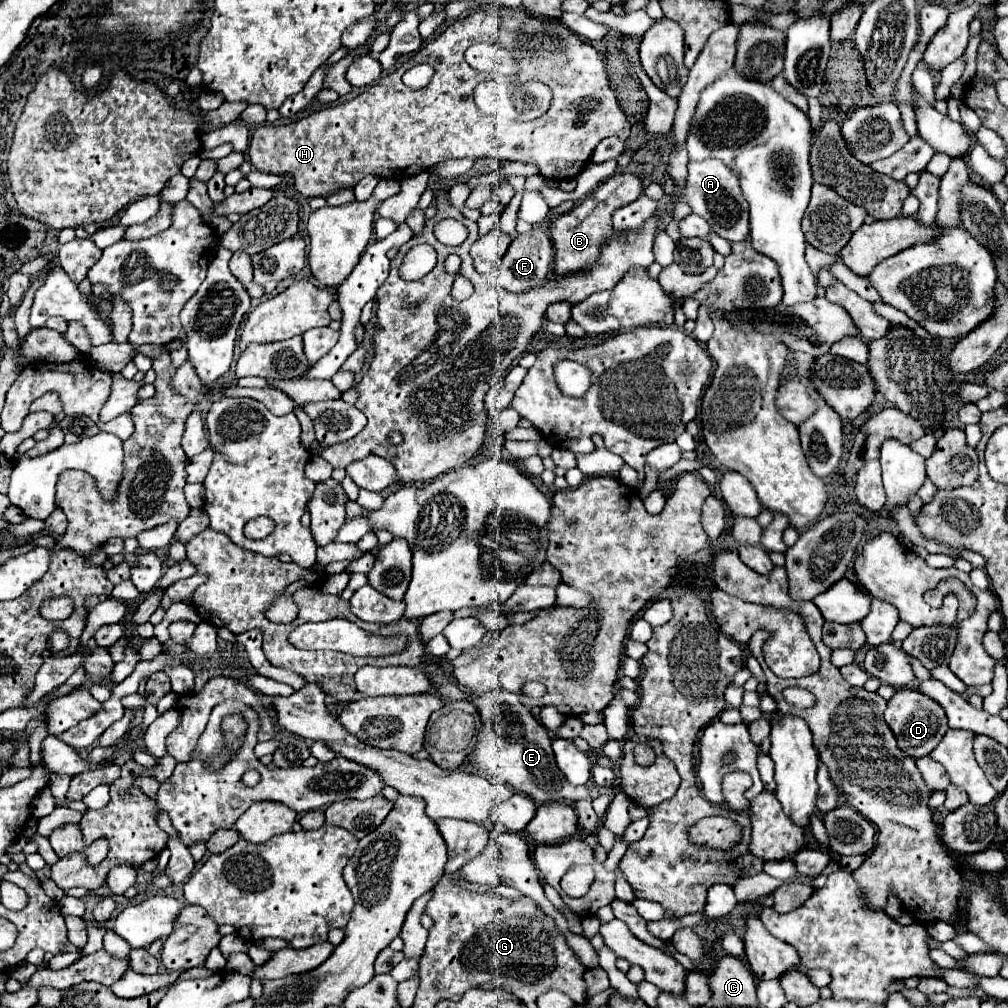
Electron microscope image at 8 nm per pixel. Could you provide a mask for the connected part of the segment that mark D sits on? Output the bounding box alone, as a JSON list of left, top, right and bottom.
[884,689,948,759]

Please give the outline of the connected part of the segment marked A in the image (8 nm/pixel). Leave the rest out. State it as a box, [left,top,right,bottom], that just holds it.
[682,159,748,243]

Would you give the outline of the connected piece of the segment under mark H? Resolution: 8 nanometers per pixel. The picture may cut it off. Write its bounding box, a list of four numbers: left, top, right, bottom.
[248,7,630,197]

